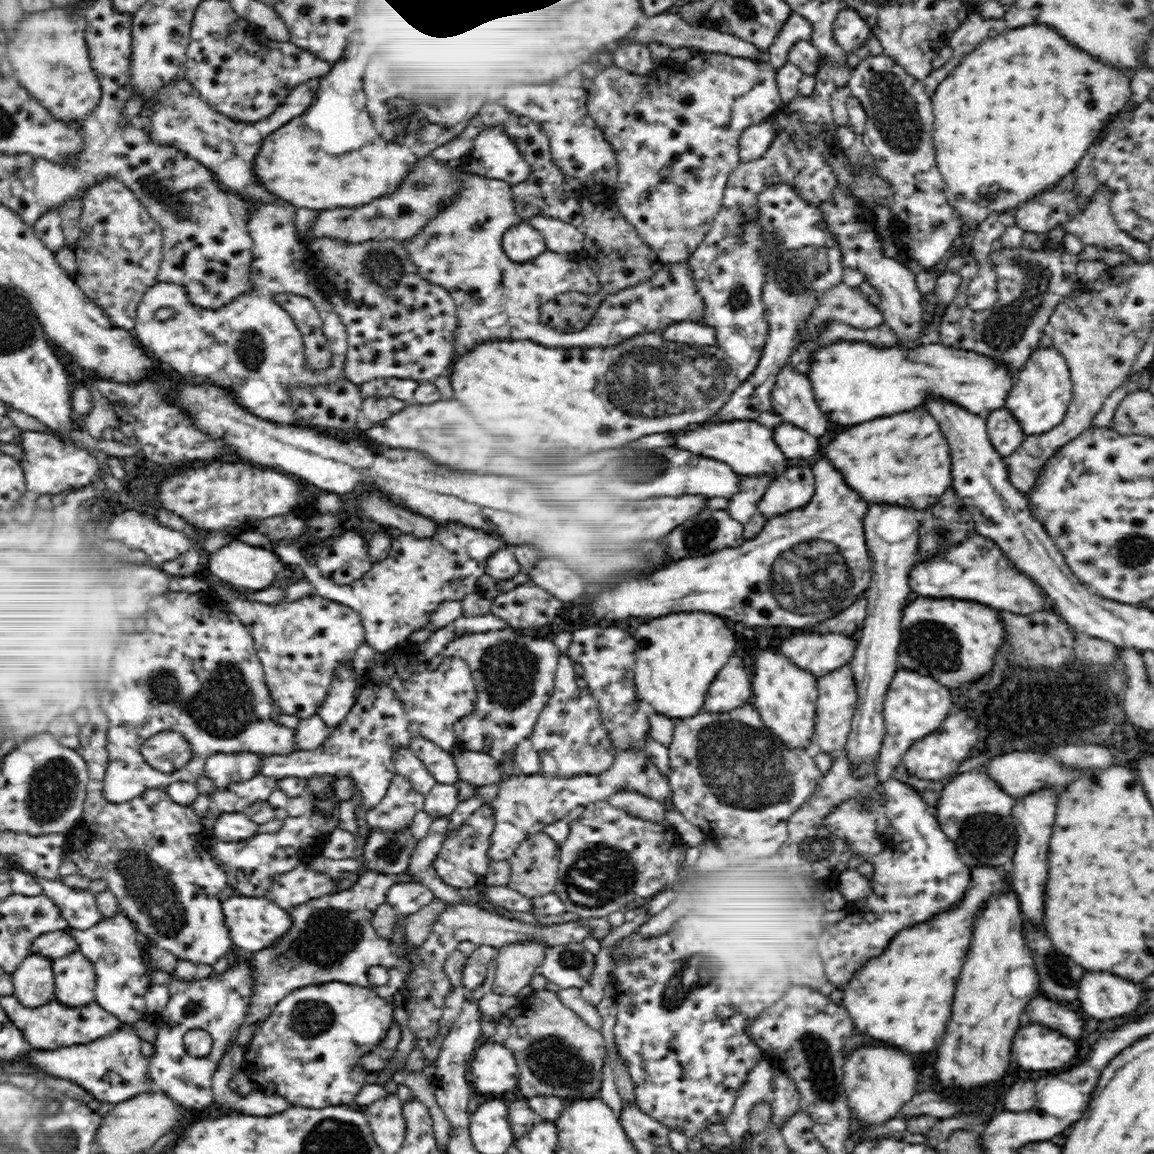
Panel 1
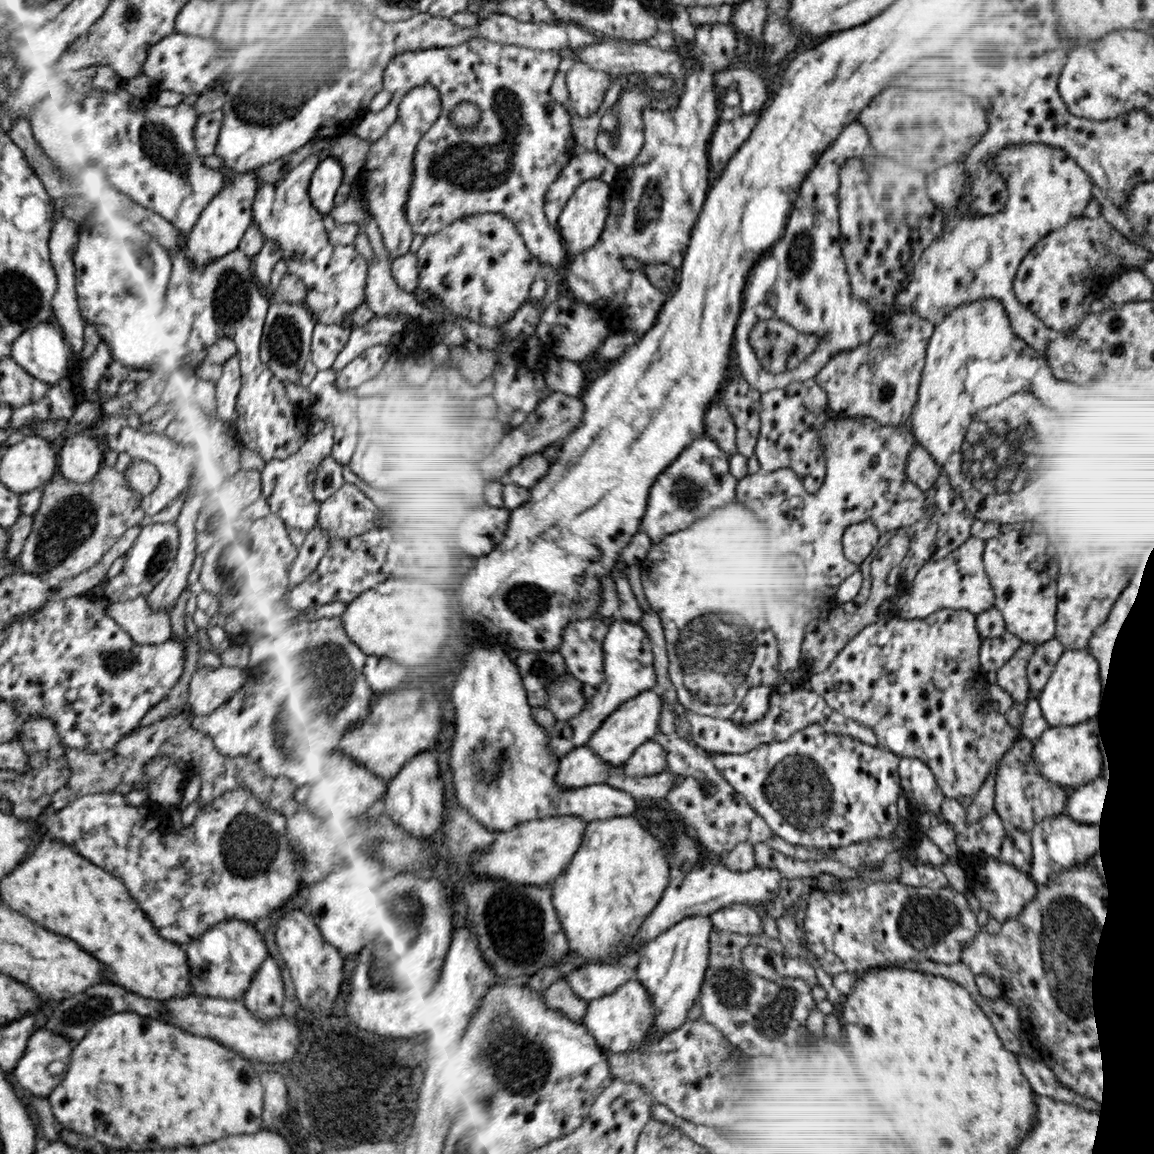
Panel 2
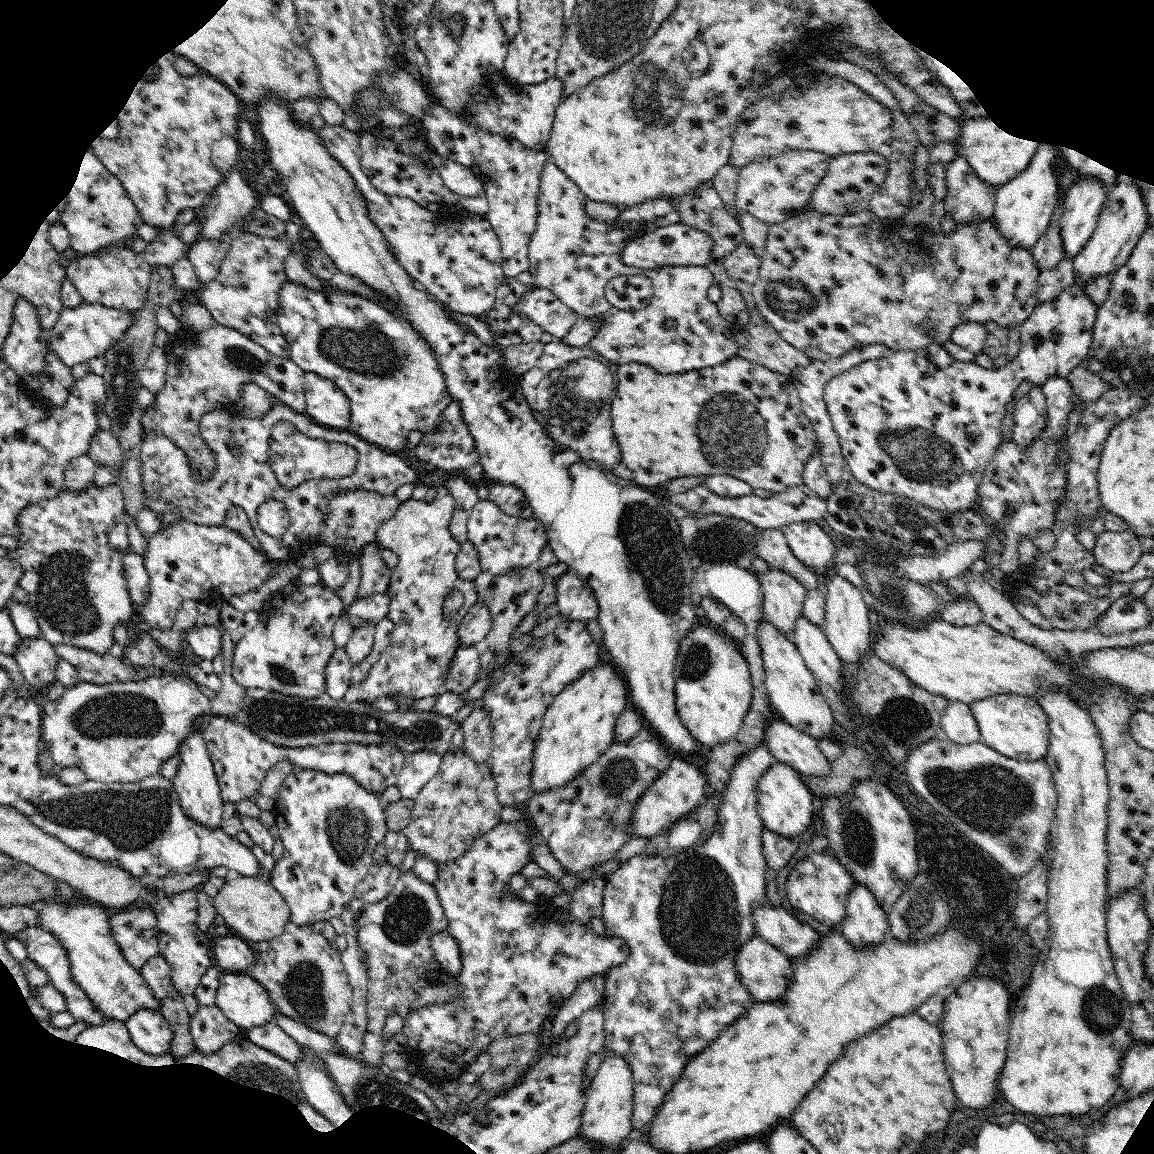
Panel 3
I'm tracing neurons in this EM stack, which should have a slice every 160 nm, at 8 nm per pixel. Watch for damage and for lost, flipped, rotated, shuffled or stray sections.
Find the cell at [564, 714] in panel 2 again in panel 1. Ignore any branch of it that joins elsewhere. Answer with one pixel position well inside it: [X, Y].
[745, 504]

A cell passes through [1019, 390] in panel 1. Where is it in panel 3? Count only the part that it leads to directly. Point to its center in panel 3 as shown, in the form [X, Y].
[1016, 727]

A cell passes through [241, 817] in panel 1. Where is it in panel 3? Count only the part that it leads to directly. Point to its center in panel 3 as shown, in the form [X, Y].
[206, 642]

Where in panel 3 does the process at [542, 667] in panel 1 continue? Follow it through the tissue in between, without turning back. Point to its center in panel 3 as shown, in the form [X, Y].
[419, 655]

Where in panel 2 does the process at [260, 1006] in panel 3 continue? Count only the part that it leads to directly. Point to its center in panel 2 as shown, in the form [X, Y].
[26, 466]

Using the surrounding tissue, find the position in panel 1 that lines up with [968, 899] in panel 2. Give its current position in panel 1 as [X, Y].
[862, 83]

